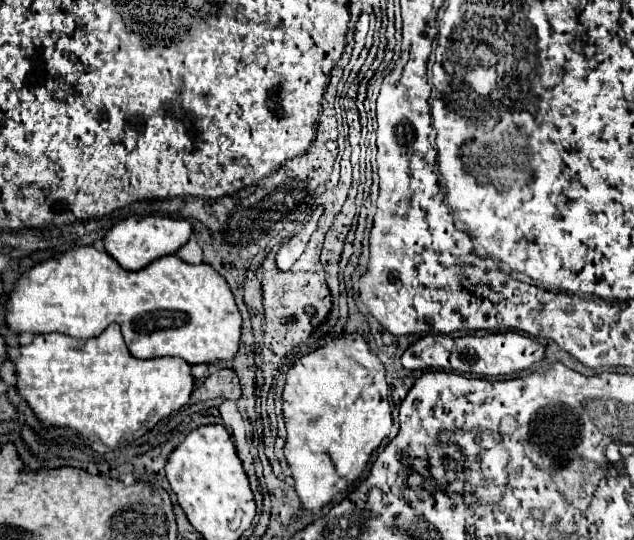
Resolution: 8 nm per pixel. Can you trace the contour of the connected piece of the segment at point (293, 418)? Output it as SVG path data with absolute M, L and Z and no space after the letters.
M341 334L293 362L283 388L283 416L287 428L283 452L295 480L295 490L305 510L319 512L335 494L347 490L347 486L359 478L373 450L377 450L391 432L393 418L387 400L385 366L361 334Z

